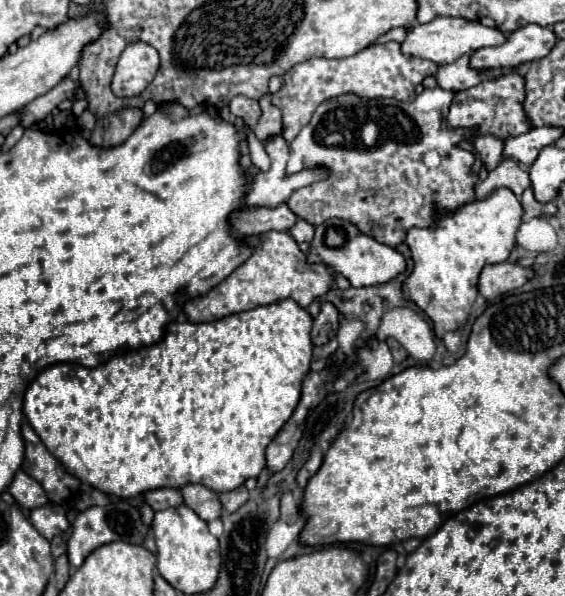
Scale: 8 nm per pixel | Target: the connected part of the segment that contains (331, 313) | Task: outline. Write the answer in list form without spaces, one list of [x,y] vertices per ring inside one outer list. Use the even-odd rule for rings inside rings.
[[[325,301],[321,305],[321,313],[313,321],[313,333],[311,333],[313,343],[325,345],[331,337],[337,335],[337,329],[339,329],[339,311],[333,303]]]

